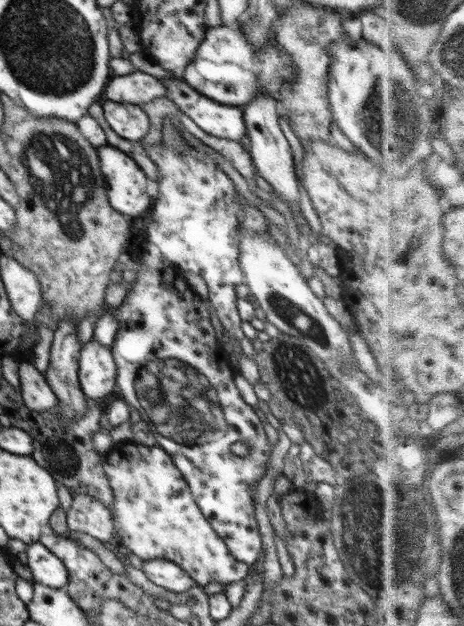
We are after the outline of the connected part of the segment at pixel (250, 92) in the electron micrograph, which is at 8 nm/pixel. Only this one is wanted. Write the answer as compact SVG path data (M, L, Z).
M240 20L231 26L221 24L209 28L195 57L183 72L182 80L185 83L215 103L233 107L247 106L259 92L267 92L278 99L279 86L290 86L292 82L294 71L289 56L279 52L275 45L275 33L269 31L267 46L257 50L257 47L247 42L242 25L243 21Z

